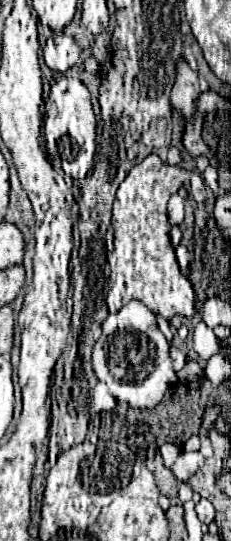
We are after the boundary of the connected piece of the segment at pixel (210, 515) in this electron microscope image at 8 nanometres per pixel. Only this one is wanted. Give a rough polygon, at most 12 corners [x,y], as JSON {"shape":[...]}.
{"shape":[[208,499],[196,503],[198,519],[206,525],[214,521],[214,505]]}

